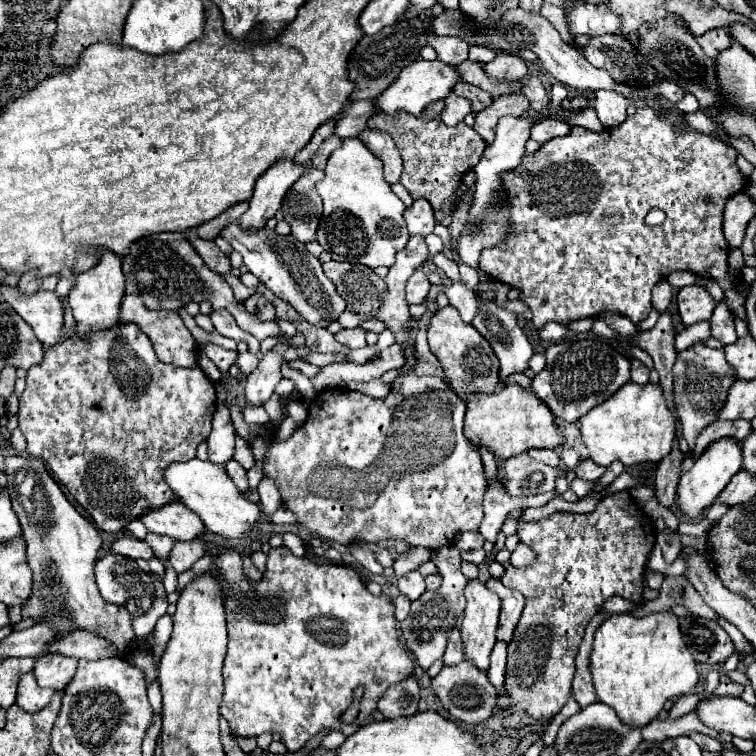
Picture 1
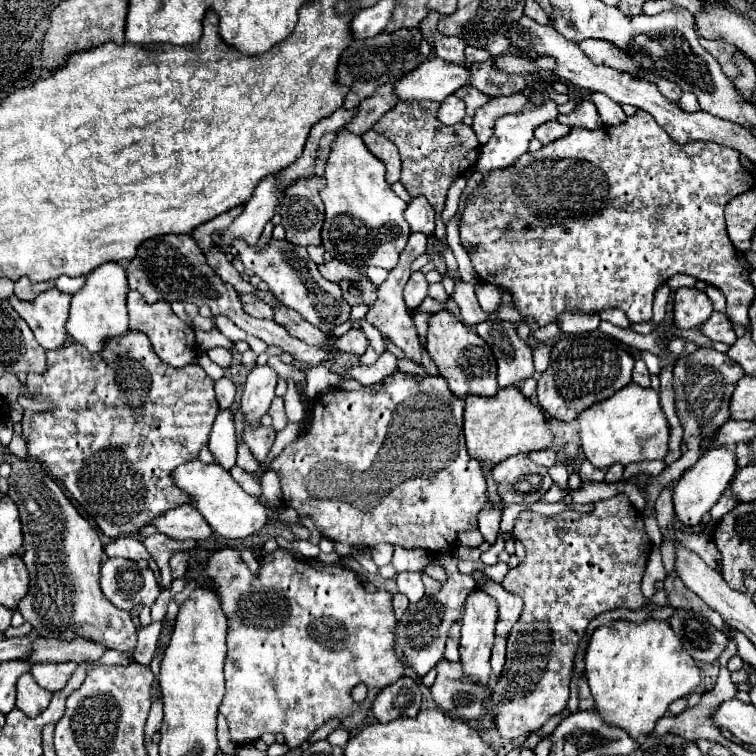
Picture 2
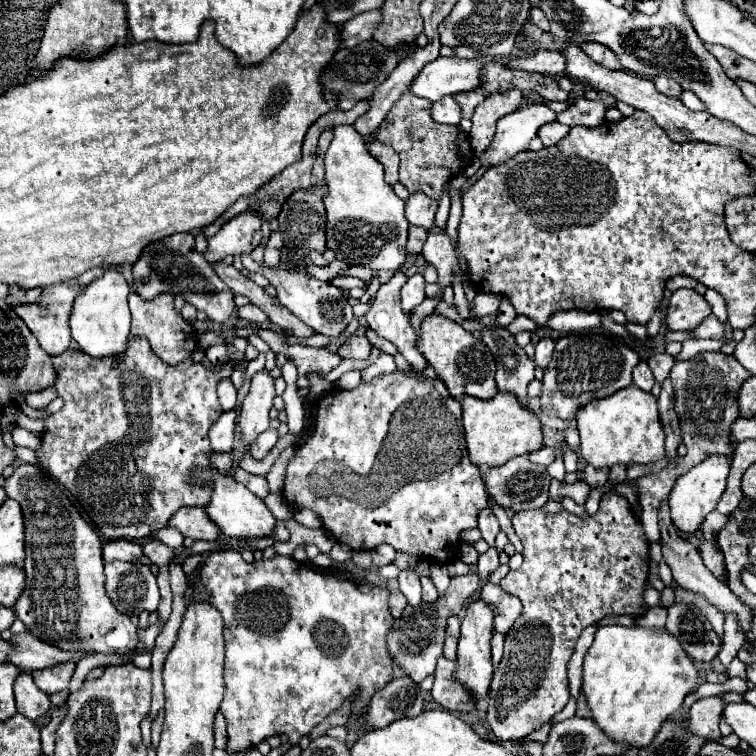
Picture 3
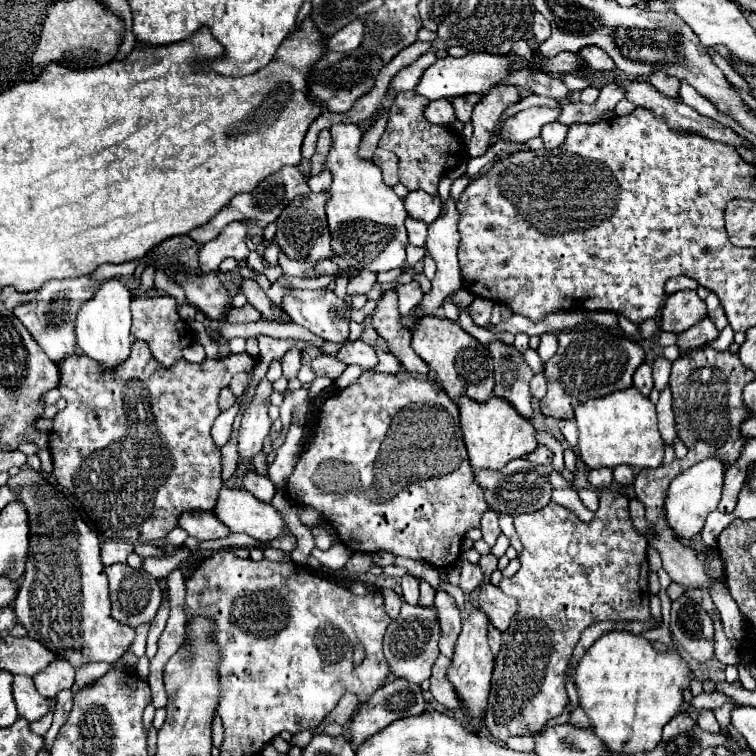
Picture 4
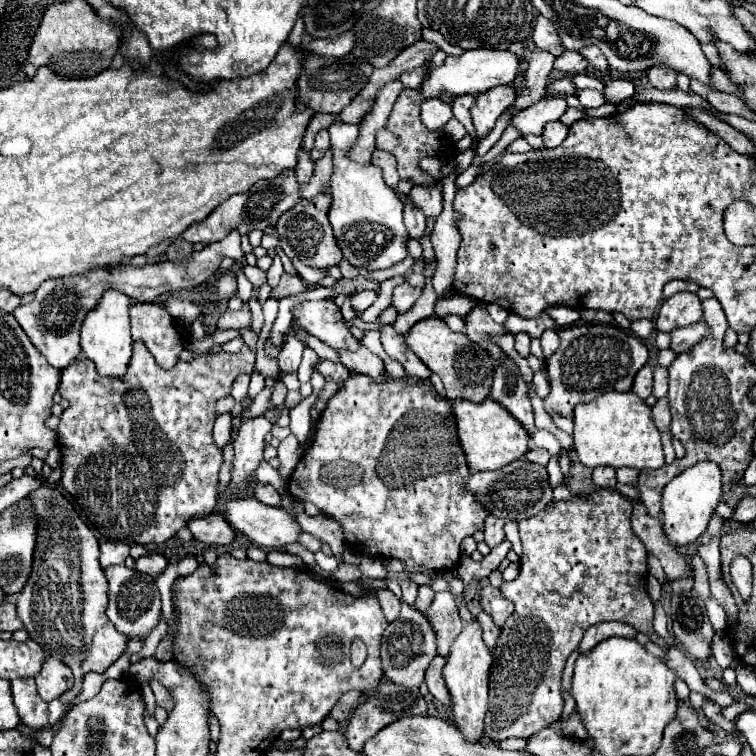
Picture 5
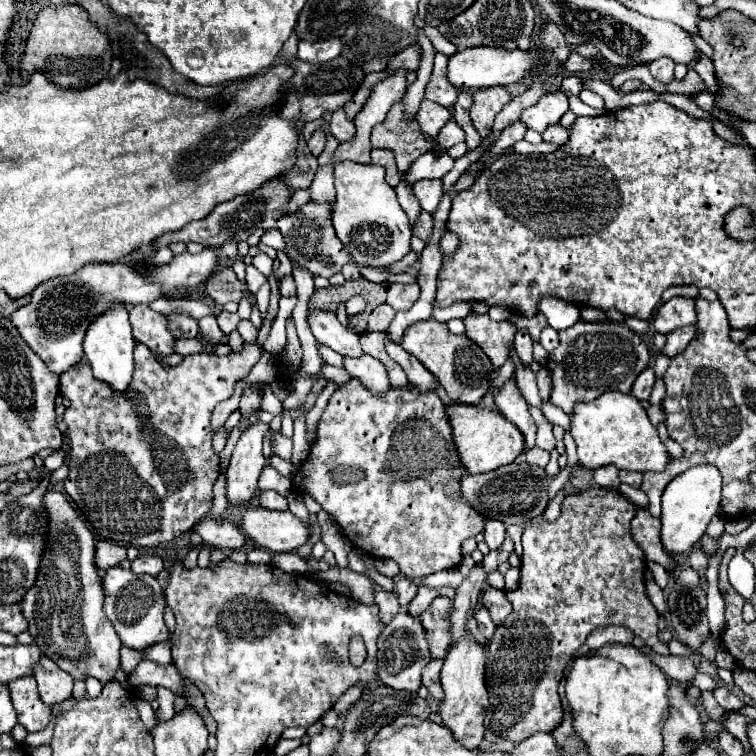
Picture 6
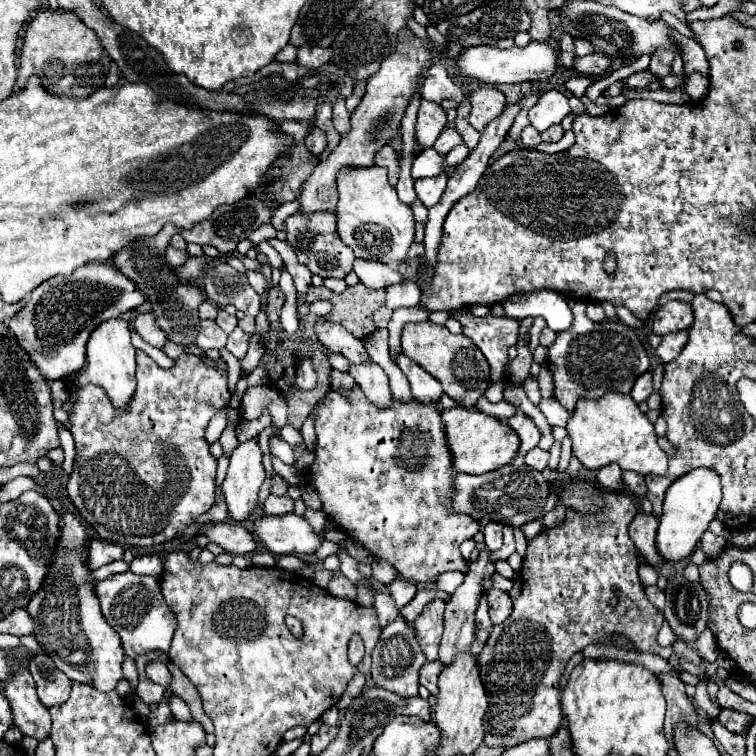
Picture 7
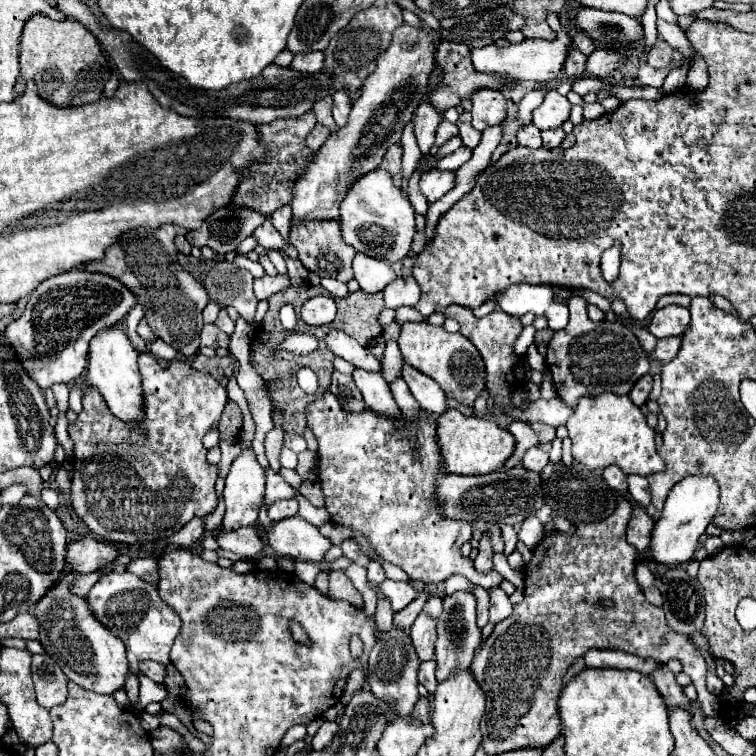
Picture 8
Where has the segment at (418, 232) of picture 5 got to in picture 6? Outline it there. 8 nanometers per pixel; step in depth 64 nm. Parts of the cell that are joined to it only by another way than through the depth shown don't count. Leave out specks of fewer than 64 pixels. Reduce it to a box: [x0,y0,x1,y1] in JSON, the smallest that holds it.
[396,182,422,228]

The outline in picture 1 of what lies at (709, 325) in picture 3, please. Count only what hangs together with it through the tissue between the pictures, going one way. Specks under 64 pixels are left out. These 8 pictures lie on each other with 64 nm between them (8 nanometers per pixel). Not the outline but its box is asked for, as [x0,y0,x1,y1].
[710,298,738,344]

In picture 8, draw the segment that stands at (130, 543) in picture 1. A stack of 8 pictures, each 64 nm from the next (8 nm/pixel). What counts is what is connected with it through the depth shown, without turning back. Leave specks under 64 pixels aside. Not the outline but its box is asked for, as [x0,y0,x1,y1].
[66,536,118,572]

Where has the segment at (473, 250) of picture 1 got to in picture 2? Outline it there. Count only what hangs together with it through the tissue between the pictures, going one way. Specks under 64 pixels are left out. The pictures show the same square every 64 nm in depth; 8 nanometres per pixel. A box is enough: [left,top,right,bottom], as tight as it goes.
[476,98,558,176]

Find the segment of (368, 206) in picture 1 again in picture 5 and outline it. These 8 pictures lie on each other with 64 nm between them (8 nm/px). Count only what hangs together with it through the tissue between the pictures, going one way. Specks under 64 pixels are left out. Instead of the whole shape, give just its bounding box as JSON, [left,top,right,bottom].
[328,122,408,270]

